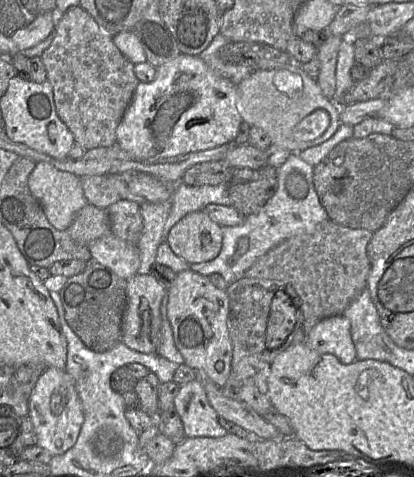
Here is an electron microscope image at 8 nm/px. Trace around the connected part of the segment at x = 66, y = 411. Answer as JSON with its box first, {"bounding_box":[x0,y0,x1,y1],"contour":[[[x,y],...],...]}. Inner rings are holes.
{"bounding_box":[29,367,84,456],"contour":[[[47,367],[43,371],[29,398],[29,416],[37,435],[37,445],[53,456],[63,454],[74,446],[84,422],[84,413],[75,380],[66,370]]]}

